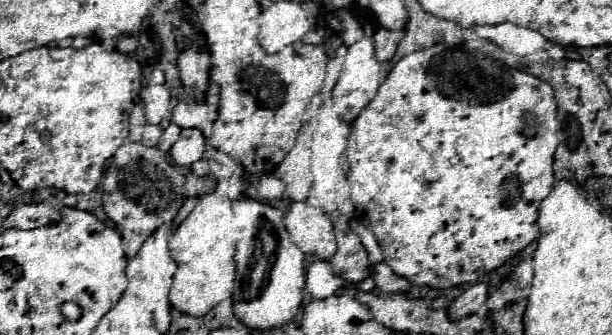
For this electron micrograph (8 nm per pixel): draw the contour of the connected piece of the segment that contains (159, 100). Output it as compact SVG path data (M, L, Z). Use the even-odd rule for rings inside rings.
M155 85L155 87L147 87L141 95L143 101L143 115L145 115L145 123L157 125L165 115L167 115L167 105L169 105L169 97L171 91L163 85Z

